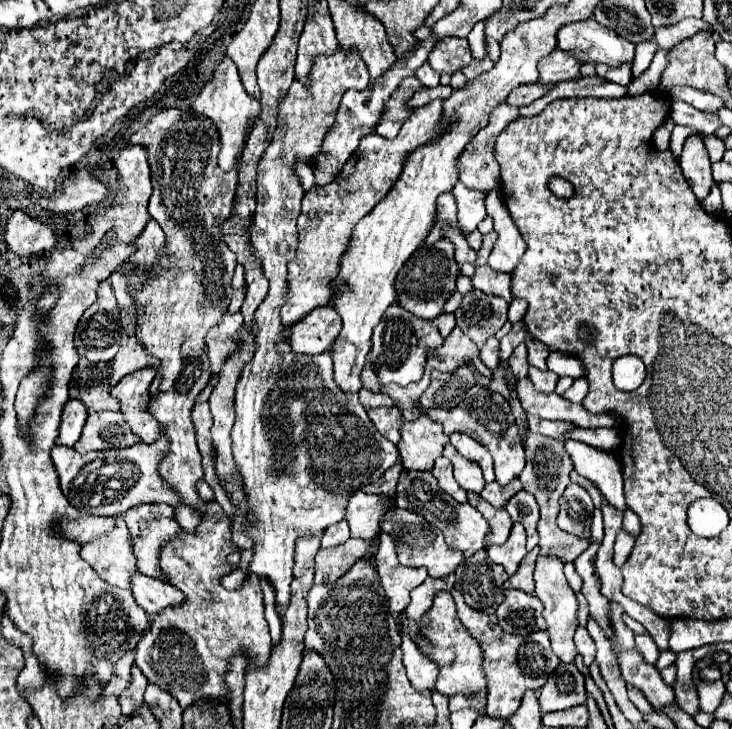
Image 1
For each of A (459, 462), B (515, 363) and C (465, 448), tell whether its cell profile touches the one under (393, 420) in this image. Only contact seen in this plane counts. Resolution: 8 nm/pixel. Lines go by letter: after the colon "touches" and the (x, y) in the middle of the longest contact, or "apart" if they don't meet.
A: apart
B: apart
C: apart

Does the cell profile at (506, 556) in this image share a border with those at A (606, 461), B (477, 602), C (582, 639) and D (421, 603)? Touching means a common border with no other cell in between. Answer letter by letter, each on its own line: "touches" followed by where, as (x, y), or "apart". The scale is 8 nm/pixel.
A: apart
B: touches (496, 562)
C: apart
D: apart

